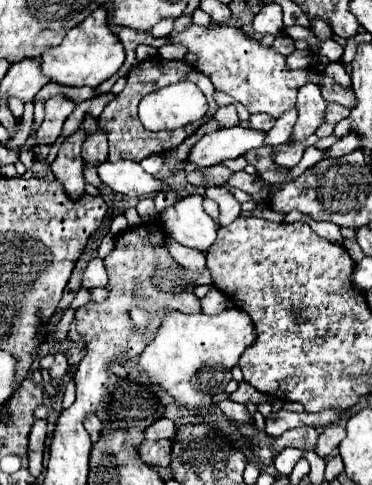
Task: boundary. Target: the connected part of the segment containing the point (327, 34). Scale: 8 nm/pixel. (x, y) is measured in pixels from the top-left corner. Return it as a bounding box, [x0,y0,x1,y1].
[310,18,332,40]

